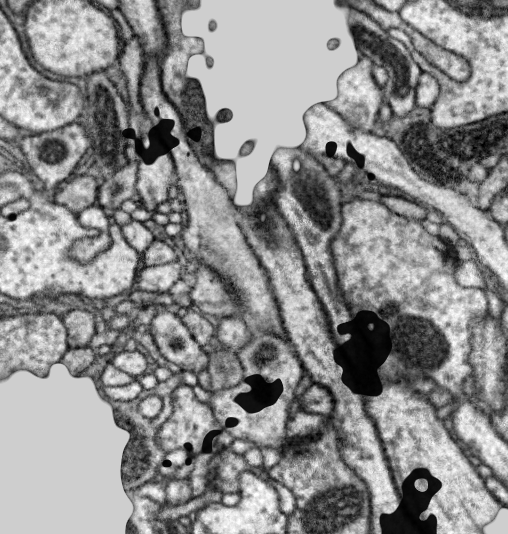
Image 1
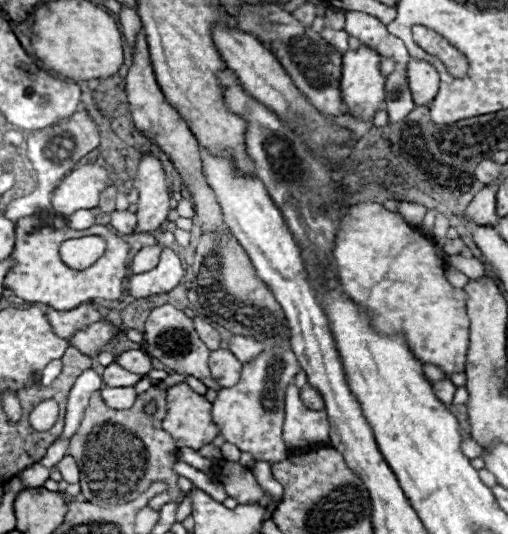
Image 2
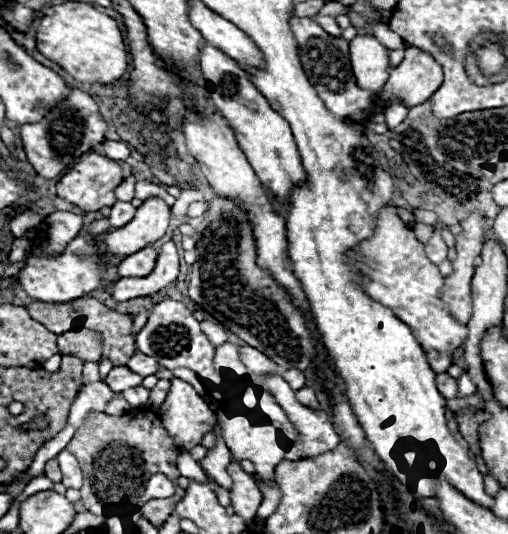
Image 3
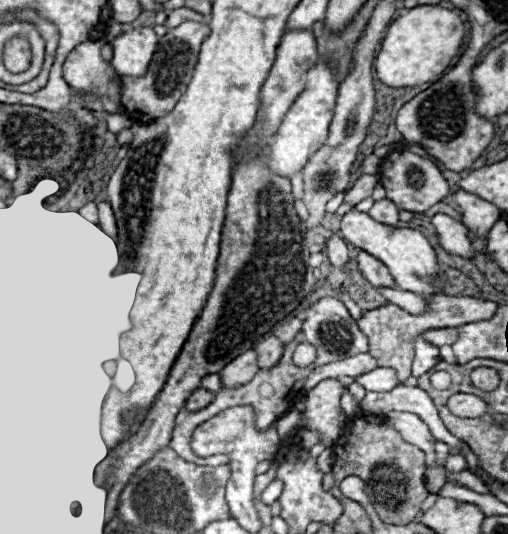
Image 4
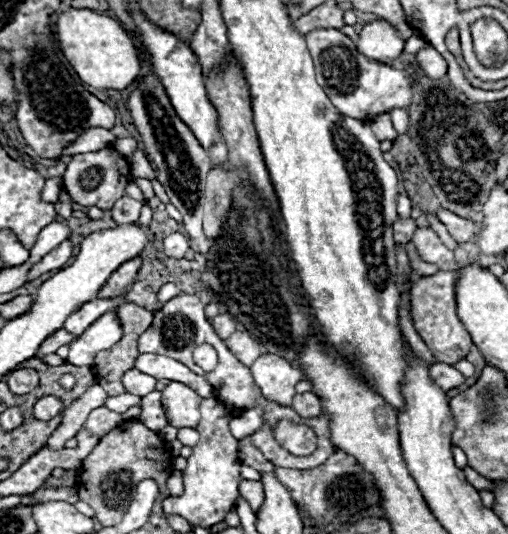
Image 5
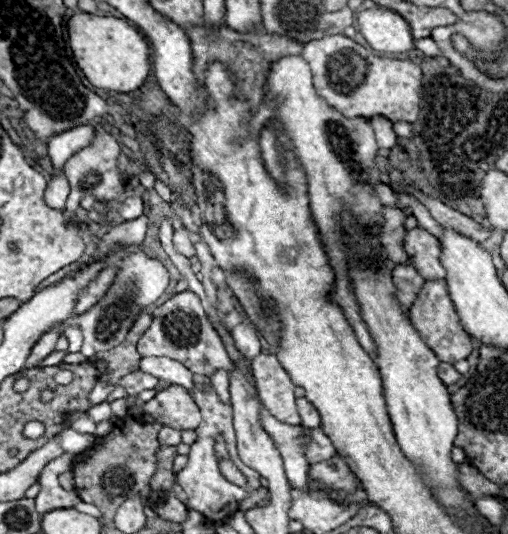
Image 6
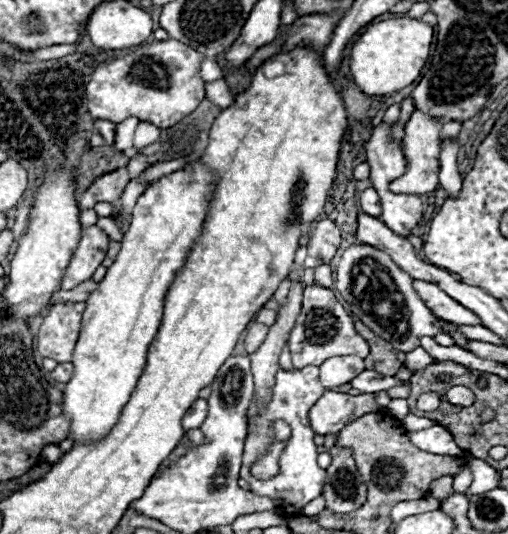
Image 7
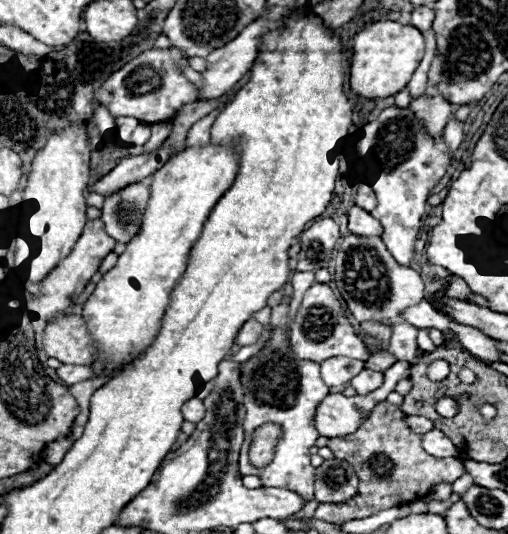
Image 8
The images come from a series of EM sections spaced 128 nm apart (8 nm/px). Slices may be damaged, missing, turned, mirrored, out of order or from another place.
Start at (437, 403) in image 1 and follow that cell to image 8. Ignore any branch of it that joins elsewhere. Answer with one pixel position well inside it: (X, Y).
(70, 374)

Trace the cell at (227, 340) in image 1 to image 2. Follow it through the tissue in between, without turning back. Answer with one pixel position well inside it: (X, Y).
(246, 349)

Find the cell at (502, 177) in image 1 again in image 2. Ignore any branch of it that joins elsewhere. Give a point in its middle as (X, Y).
(483, 211)

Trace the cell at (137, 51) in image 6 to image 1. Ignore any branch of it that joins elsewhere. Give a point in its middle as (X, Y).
(68, 36)

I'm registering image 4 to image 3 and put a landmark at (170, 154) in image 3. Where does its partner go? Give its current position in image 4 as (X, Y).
(337, 154)

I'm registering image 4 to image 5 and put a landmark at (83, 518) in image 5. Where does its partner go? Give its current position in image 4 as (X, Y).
(424, 518)

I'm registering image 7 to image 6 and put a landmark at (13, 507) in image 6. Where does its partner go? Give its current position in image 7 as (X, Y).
(494, 507)

